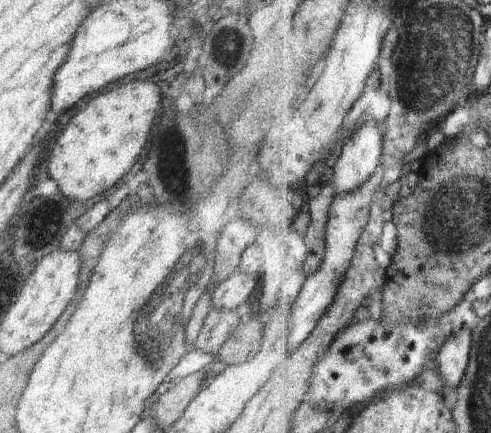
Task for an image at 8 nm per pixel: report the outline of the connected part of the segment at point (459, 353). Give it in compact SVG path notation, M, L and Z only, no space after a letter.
M461 332L449 346L443 348L439 356L439 366L443 372L443 378L451 388L459 386L461 380L465 378L465 372L469 368L469 358L471 358L471 346L473 346L473 332Z

